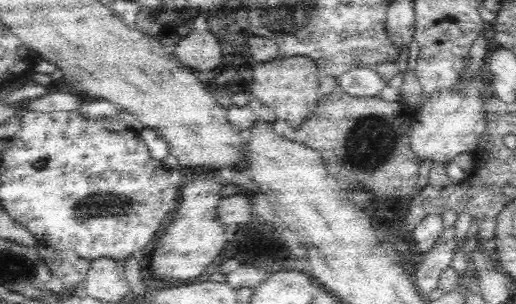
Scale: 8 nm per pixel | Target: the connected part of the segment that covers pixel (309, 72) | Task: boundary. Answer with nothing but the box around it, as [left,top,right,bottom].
[248,36,319,128]

